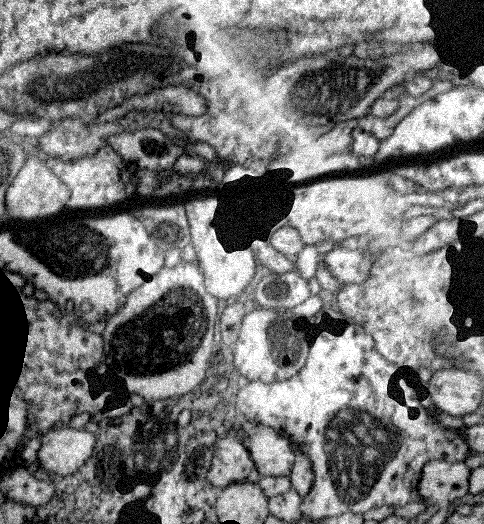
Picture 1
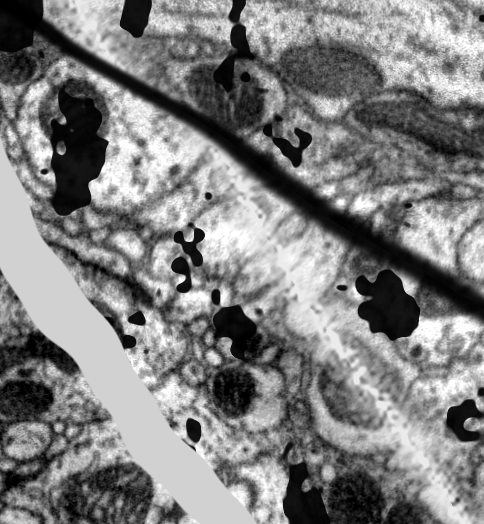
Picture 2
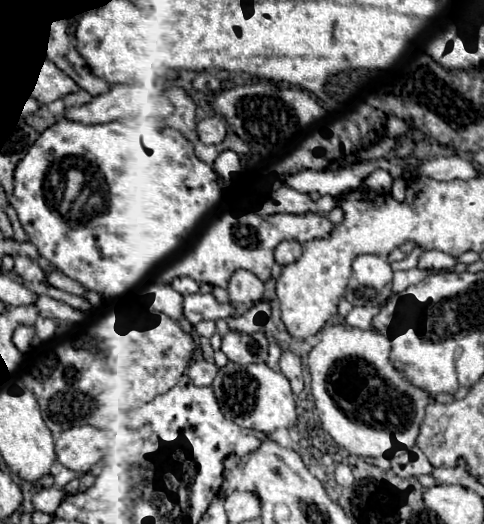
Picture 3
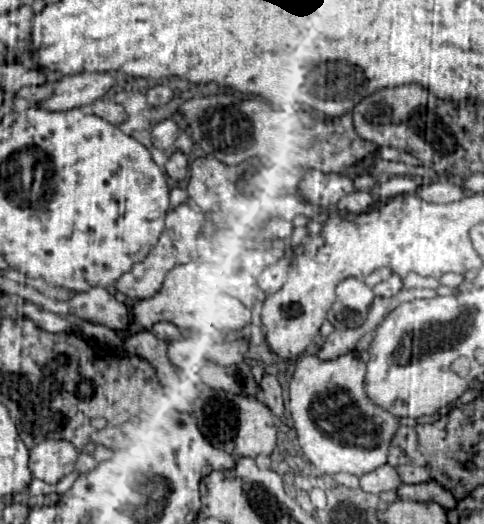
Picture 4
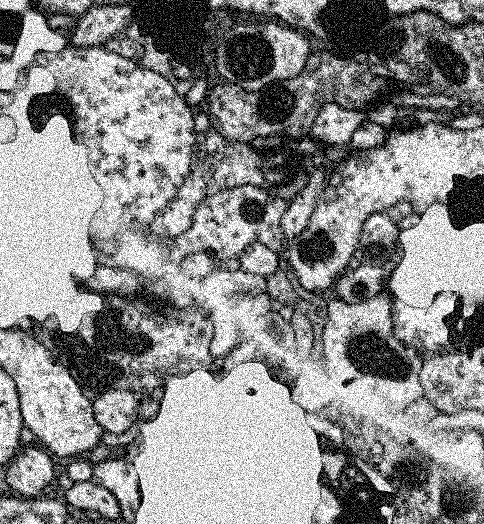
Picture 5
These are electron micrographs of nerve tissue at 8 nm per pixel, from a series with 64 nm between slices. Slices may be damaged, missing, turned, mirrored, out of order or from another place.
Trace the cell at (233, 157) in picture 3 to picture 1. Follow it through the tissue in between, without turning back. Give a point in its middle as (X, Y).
(364, 144)

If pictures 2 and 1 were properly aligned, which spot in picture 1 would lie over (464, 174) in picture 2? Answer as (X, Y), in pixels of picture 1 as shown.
(69, 123)

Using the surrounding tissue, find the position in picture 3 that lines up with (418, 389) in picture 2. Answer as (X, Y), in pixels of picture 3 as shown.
(437, 409)

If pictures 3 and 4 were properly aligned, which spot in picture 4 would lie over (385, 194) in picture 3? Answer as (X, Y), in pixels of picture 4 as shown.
(368, 217)

